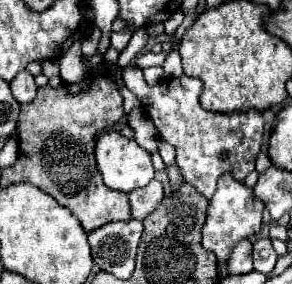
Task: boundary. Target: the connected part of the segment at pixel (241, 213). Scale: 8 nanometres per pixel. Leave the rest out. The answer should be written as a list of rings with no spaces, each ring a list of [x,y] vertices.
[[[231,173],[221,175],[221,181],[217,183],[217,191],[211,197],[209,209],[207,209],[207,221],[203,225],[203,245],[205,249],[213,251],[217,255],[218,262],[229,259],[233,247],[241,239],[249,239],[259,233],[261,229],[261,215],[263,215],[263,203],[255,199],[253,191],[245,187],[241,181],[237,181]]]

